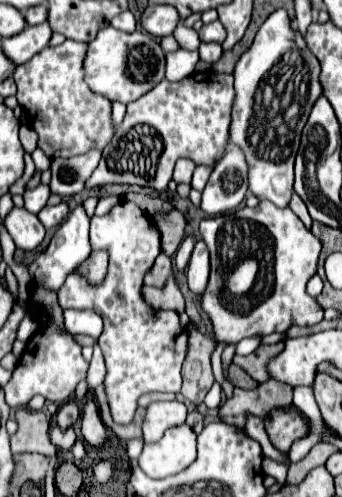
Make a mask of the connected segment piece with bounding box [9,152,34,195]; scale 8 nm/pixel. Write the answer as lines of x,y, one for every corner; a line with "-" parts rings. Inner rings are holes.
28,152
24,154
24,162
26,162
26,168
24,168
22,176
10,186
9,192
12,195
23,195
26,189
26,184
32,178
32,174
34,174
34,162
32,162
32,158
30,158

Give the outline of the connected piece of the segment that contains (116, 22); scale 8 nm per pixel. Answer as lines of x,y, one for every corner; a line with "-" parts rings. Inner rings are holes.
126,10
126,12
122,12
120,16
116,16
112,20
112,26
118,28
118,30
122,30
122,32
134,32
136,30
136,20
134,20
132,12

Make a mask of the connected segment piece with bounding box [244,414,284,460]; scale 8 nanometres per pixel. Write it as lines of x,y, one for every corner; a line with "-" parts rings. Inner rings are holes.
246,414
246,426
244,426
244,430
248,432
248,436
252,436
254,440
260,442
260,446
262,446
262,450
264,450
264,456
276,458
276,460
282,460
282,458
284,458
284,456
280,456
280,454
274,450
274,446
270,444
270,438
268,438
268,434
266,434
266,430
264,430
262,418
258,418
258,416
254,416
254,414

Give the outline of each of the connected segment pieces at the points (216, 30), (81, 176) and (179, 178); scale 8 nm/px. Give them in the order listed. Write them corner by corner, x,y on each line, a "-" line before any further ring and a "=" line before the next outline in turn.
216,20
212,24
204,24
202,30
200,30
200,40
202,42
218,42
218,44
222,44
224,38
226,38
226,30
220,24
220,20
=
88,152
84,156
74,156
70,160
66,158
54,158
52,160
52,180
50,180
50,192
58,194
62,198
70,198
84,190
84,180
94,172
98,166
100,152
=
180,158
180,160
176,162
176,168
174,168
174,182
176,182
176,184
190,184
194,168
196,168
196,166
194,166
190,160

